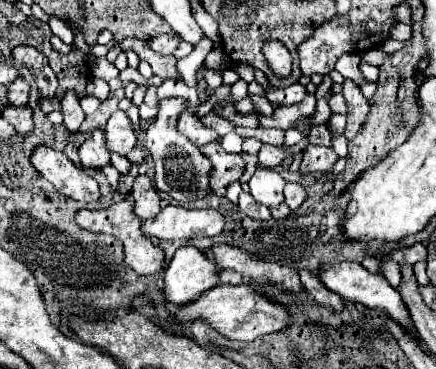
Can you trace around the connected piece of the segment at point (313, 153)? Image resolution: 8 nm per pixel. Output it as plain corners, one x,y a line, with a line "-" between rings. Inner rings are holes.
308,145
302,151
302,165
300,171
316,171
316,173
330,173
338,155
332,147
324,147
324,145

